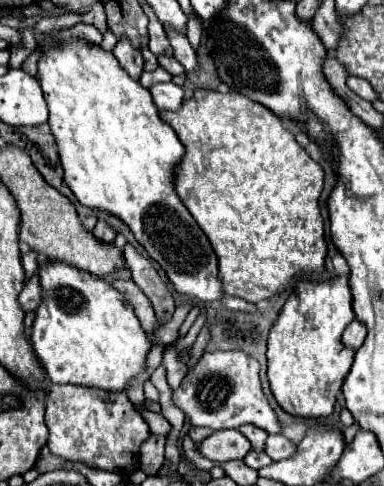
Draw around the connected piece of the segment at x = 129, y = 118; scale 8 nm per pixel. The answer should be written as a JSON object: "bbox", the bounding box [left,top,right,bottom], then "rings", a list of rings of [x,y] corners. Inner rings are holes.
{"bbox":[37,30,223,302],"rings":[[[53,30],[49,40],[57,40],[59,46],[43,44],[43,48],[39,48],[37,78],[49,106],[49,126],[57,138],[55,142],[65,170],[65,184],[83,206],[107,210],[119,216],[131,228],[137,242],[167,272],[177,292],[203,302],[217,302],[223,296],[221,282],[217,278],[217,256],[207,236],[173,190],[173,168],[183,158],[183,144],[173,128],[159,118],[151,92],[137,80],[131,80],[129,74],[117,66],[113,52],[101,50],[99,44],[91,44],[85,38],[65,42],[57,32],[59,30]]]}

